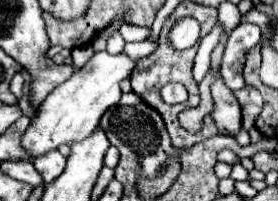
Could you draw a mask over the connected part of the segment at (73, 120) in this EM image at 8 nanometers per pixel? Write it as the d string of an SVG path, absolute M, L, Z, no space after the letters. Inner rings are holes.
M97 52L79 72L75 72L69 80L59 84L37 108L29 128L21 138L21 146L27 152L29 160L35 160L51 150L57 150L61 144L71 146L73 142L91 136L93 130L99 126L103 112L113 104L117 104L117 100L121 98L119 82L131 76L133 68L135 60L127 58L123 52L115 56L109 52Z

